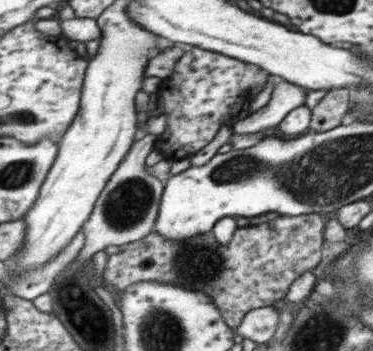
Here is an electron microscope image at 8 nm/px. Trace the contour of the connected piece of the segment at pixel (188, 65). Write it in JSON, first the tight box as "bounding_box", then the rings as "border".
{"bounding_box":[155,46,266,161],"border":[[[198,46],[187,47],[178,59],[173,75],[162,81],[159,95],[164,100],[164,114],[168,123],[164,133],[155,145],[155,152],[162,153],[164,160],[176,161],[192,156],[204,148],[216,136],[220,127],[226,124],[224,116],[231,106],[250,98],[256,80],[261,88],[266,83],[266,72],[262,71],[256,78],[253,67],[230,56],[204,50]]]}

